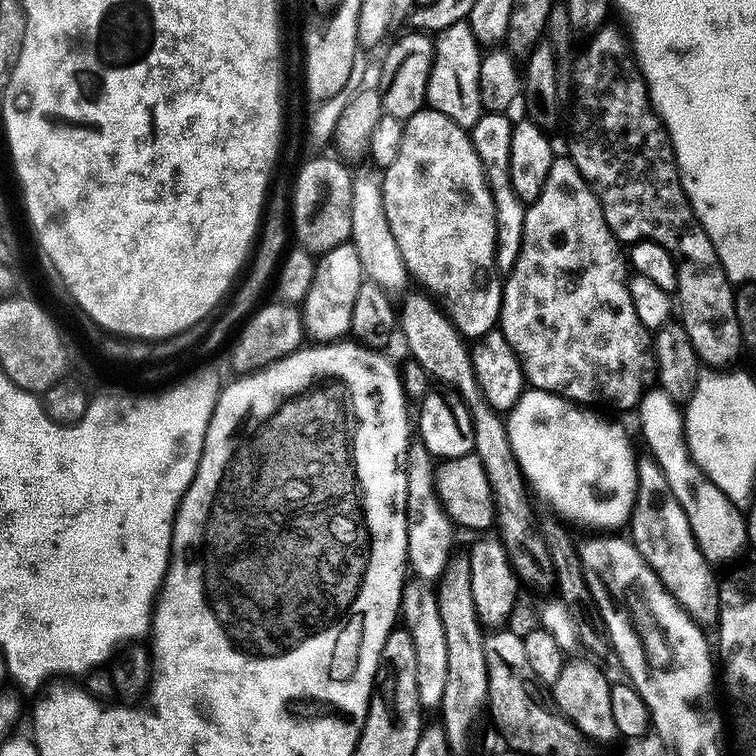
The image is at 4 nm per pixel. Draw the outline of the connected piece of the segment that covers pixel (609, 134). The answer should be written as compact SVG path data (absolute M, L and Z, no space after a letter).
M601 26L595 31L591 33L592 41L589 42L588 45L585 46L584 49L579 49L578 55L575 57L574 60L574 101L576 100L576 133L572 136L572 152L570 152L570 158L575 164L578 166L578 170L582 174L582 178L584 179L587 184L592 187L592 193L596 195L598 202L602 208L602 214L606 218L606 222L608 223L608 228L612 232L613 236L616 237L617 241L625 242L624 240L628 240L627 242L635 242L637 240L653 240L658 246L662 246L672 255L672 259L676 261L676 288L724 288L727 286L730 281L728 277L724 273L724 269L716 266L717 265L717 258L716 258L716 251L714 250L712 243L710 242L708 236L705 234L704 229L694 223L694 217L692 214L692 207L690 206L690 202L688 201L688 196L684 192L684 186L682 183L682 177L680 175L679 168L676 167L676 151L672 149L672 139L668 137L668 132L664 129L664 121L660 119L660 115L656 113L656 109L652 107L652 100L648 96L648 83L644 81L644 75L640 72L640 65L636 62L636 57L632 51L632 45L630 43L629 37L627 35L624 36L622 33L619 32L616 28L608 28L609 26Z

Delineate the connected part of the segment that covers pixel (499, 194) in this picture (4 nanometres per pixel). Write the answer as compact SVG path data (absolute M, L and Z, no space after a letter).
M484 112L480 121L470 130L472 145L478 154L478 158L484 167L484 177L488 183L488 189L492 195L494 202L494 210L496 211L496 267L501 273L507 274L511 272L516 264L516 259L520 257L520 247L522 246L522 238L524 237L524 213L526 211L525 201L518 198L518 194L514 190L514 182L510 182L510 142L512 141L513 121L508 121L509 117L503 112Z

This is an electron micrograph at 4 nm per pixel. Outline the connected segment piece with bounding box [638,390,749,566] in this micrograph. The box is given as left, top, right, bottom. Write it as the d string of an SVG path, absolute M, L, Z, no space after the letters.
M645 391L638 405L640 432L652 451L651 459L662 470L662 474L666 474L666 482L690 522L690 530L697 546L709 564L719 566L734 559L743 550L744 544L749 543L745 513L733 504L730 498L726 498L726 494L722 494L718 486L712 484L705 469L696 465L692 453L688 451L688 437L684 431L681 405L664 391L652 391Z

